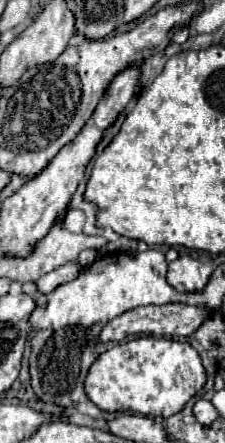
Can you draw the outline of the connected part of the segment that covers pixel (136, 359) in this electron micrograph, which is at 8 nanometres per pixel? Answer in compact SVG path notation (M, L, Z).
M137 337L117 343L101 353L85 379L87 397L107 413L139 413L147 417L171 417L179 413L207 383L199 353L173 339Z

